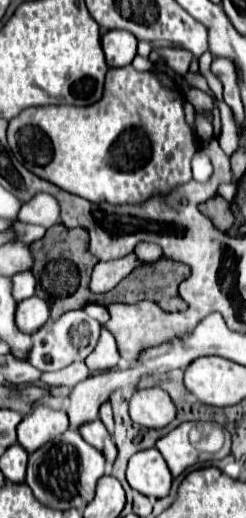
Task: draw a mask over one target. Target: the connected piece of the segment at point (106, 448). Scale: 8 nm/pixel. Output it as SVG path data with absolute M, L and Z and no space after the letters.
M93 420L93 422L85 424L85 426L81 426L79 434L83 436L85 442L89 442L93 448L97 448L105 456L105 462L107 462L107 470L105 472L111 474L111 466L113 466L113 462L117 458L117 446L115 446L113 438L109 436L107 428L103 426L103 422L101 420Z

